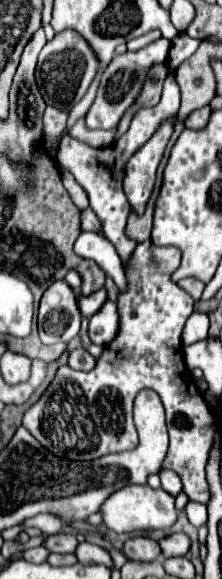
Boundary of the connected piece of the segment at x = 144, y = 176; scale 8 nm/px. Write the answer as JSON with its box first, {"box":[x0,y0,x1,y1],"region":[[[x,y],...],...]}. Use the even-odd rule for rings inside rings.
{"box":[123,119,175,215],"region":[[[175,119],[165,121],[161,125],[161,129],[155,133],[155,137],[151,137],[151,141],[147,141],[147,145],[143,145],[143,151],[139,151],[139,155],[131,157],[131,161],[125,169],[123,189],[129,199],[131,209],[137,215],[145,213],[147,201],[153,193],[155,173],[157,173],[157,167],[165,153],[165,145],[173,133],[173,123],[175,123]]]}

